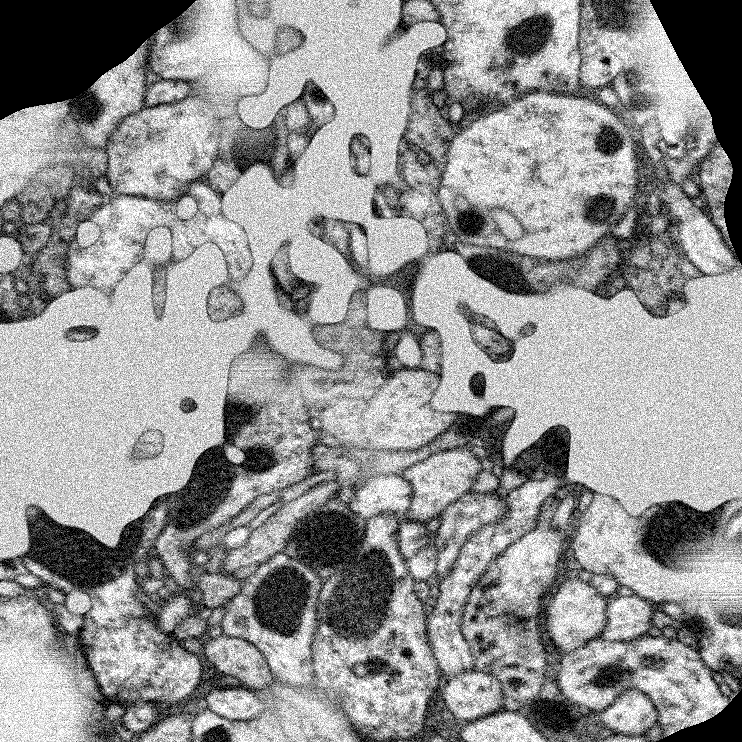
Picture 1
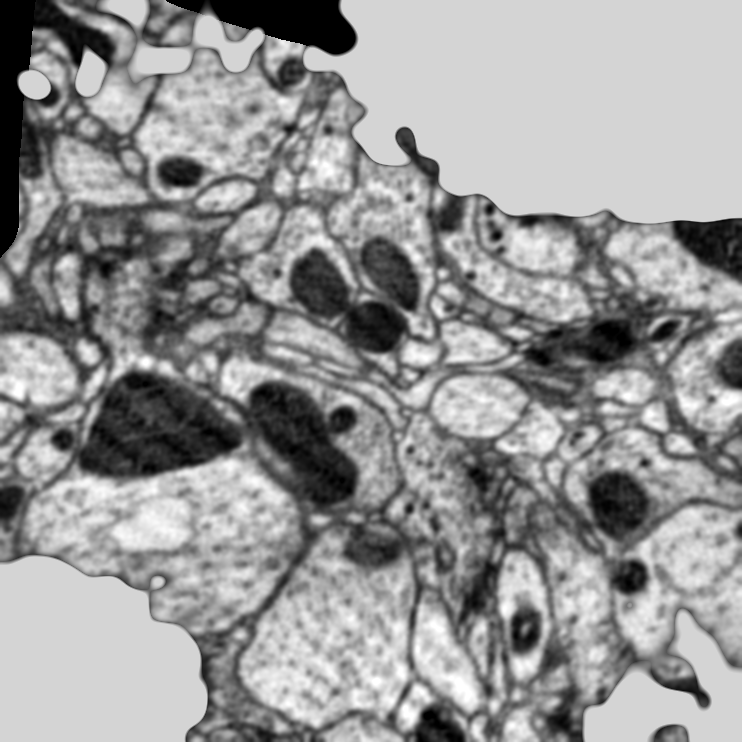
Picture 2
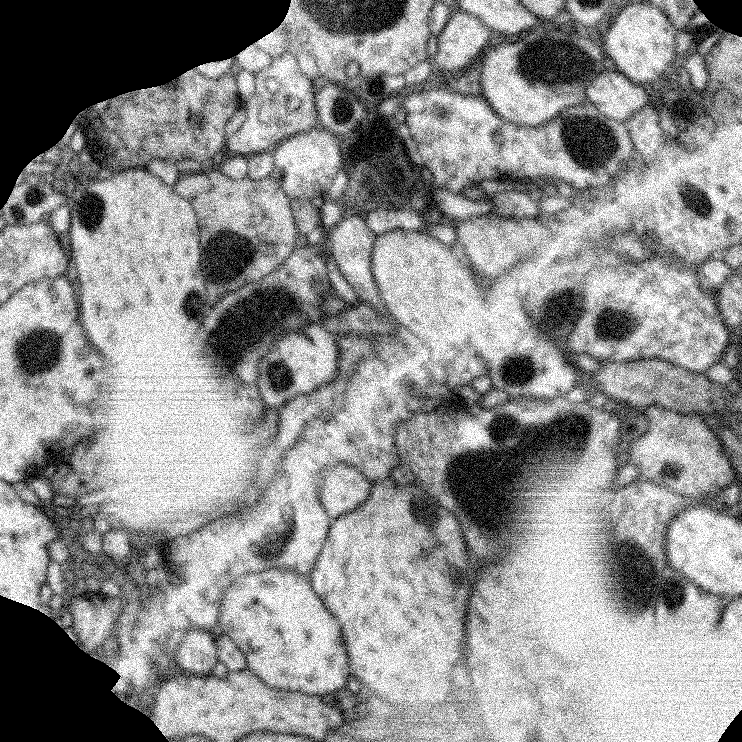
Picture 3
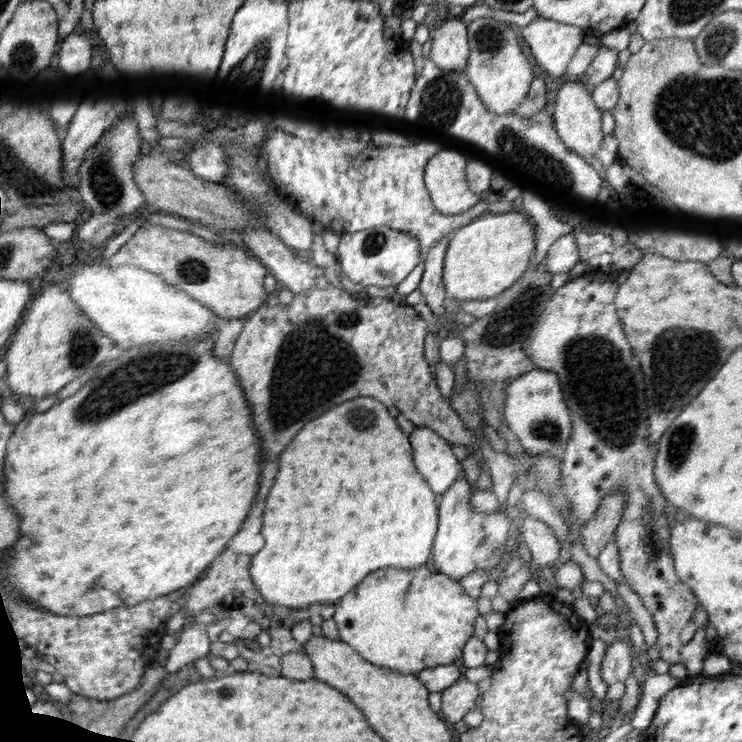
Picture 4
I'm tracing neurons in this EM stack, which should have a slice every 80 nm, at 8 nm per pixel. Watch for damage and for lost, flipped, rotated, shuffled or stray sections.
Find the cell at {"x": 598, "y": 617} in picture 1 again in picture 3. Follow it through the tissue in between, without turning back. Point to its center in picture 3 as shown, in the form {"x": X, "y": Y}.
{"x": 463, "y": 35}

